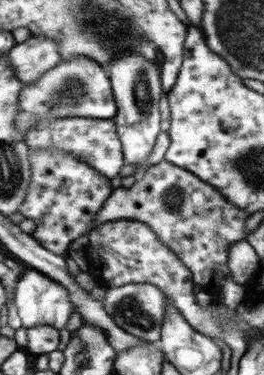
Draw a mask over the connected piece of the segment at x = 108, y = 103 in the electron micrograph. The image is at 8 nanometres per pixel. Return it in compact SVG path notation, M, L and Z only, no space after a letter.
M83 56L78 60L64 60L57 69L47 72L38 83L26 83L26 85L18 117L18 126L26 130L26 133L44 118L66 118L68 116L112 120L118 112L112 79L108 75L108 70L90 57Z

